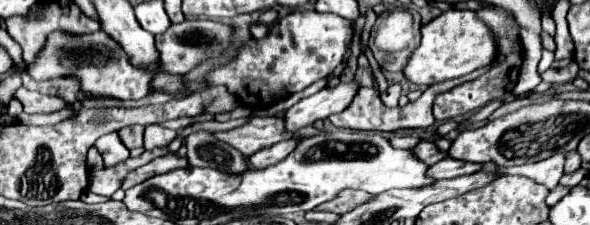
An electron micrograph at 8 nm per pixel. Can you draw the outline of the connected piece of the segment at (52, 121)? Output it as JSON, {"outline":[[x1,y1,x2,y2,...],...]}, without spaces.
{"outline":[[68,108,49,114,30,115,23,112,18,116,18,118,21,123,24,123,26,125,52,126,72,117,73,115,74,111,71,108]]}

